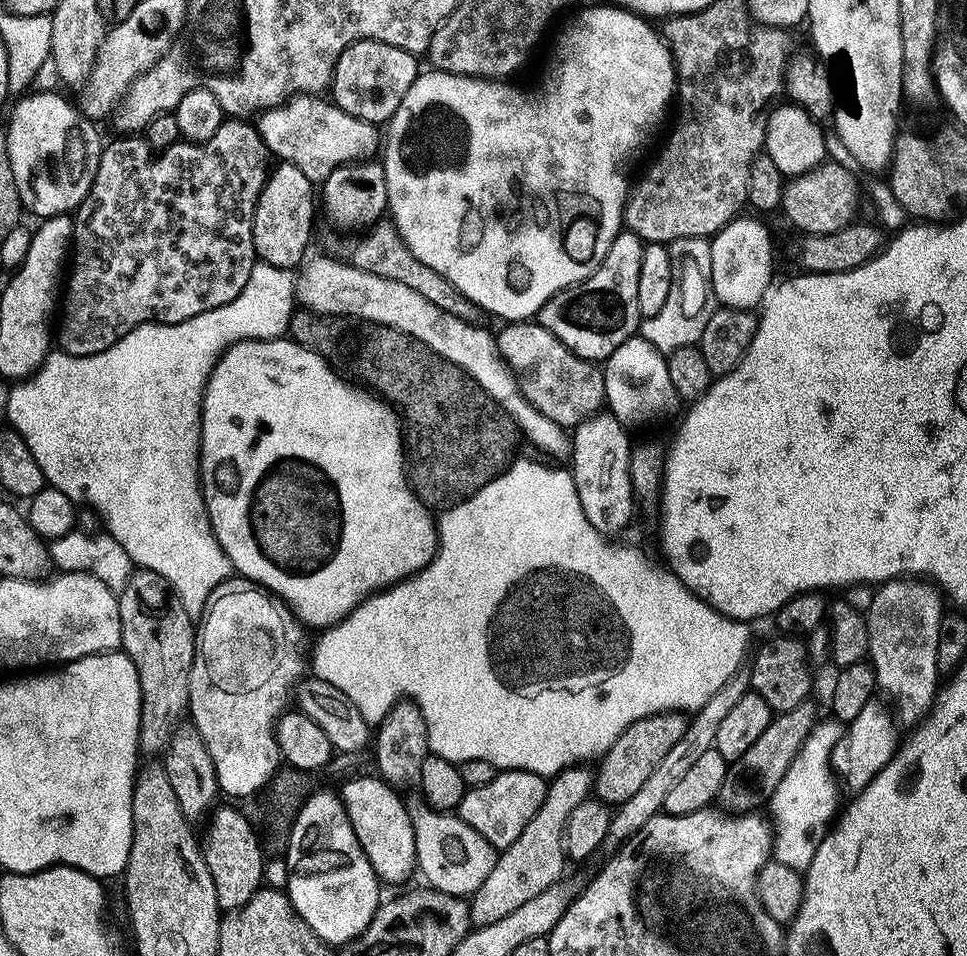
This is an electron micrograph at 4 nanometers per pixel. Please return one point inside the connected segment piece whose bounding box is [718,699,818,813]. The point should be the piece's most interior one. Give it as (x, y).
(753, 777)

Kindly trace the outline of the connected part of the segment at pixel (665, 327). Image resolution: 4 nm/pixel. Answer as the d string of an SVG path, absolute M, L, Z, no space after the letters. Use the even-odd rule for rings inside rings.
M705 237L676 239L668 246L671 254L671 282L665 305L657 315L647 317L640 327L640 334L660 352L665 354L684 345L699 343L717 306L711 291L712 253L711 243Z

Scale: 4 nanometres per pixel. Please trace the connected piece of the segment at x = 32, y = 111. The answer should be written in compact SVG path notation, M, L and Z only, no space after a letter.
M31 91L19 97L7 123L9 158L14 172L14 179L20 192L23 207L38 218L60 216L73 213L88 196L94 183L94 174L102 151L102 139L95 123L80 112L57 91Z

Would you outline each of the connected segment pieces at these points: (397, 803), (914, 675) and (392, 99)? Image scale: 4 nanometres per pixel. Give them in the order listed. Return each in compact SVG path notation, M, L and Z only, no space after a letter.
M376 774L356 776L338 788L344 809L354 826L354 834L374 870L376 879L388 884L400 884L417 871L415 832L407 813L409 805L400 801L399 794L387 781Z
M901 578L885 580L879 585L867 610L867 659L876 672L879 691L892 699L890 704L895 719L901 725L919 724L936 701L938 681L942 676L936 663L939 624L946 613L944 604L945 597L935 583L924 578Z
M355 40L336 59L336 69L332 71L330 99L346 114L359 120L380 126L392 119L406 98L406 90L414 86L422 65L416 61L417 53L407 48L390 46L381 40Z

